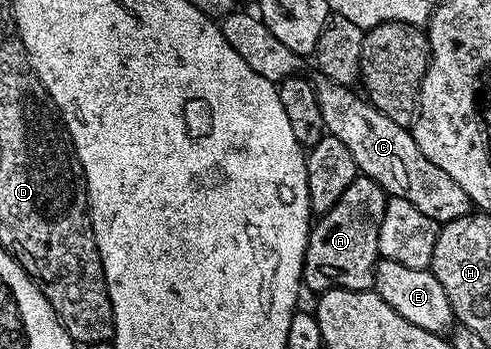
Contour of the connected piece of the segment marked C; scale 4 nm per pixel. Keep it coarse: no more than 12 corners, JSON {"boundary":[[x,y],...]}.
{"boundary":[[318,75],[326,133],[358,173],[444,224],[472,211],[412,131]]}

